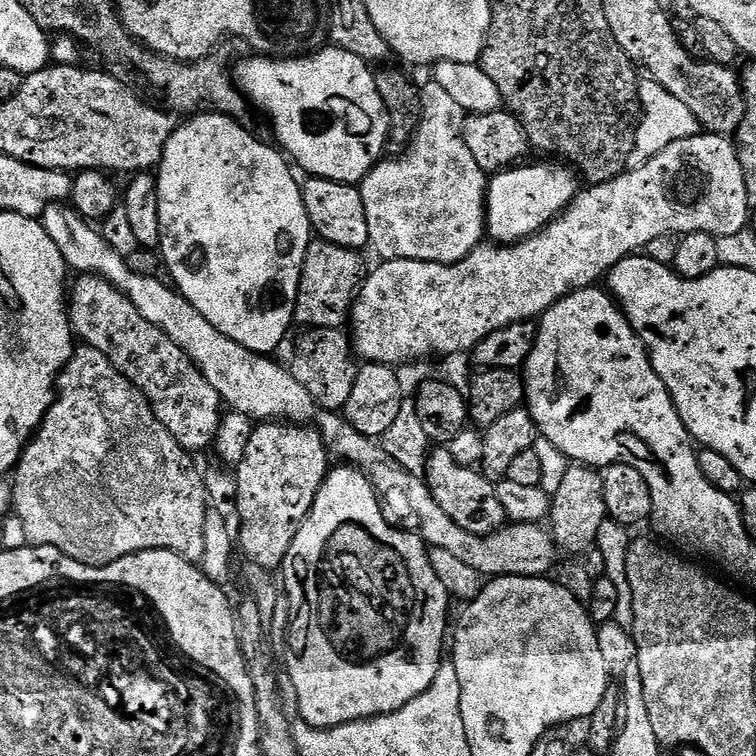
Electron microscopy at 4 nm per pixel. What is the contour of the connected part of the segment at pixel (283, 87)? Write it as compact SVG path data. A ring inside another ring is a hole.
M325 46L311 56L299 58L252 59L256 60L248 60L240 69L235 69L235 83L253 109L261 108L268 115L280 139L279 147L294 164L296 159L295 167L305 168L309 177L321 176L353 186L367 178L385 155L388 143L388 115L378 94L373 69L354 54L335 46Z

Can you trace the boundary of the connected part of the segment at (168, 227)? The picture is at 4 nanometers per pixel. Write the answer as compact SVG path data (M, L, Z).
M197 114L185 119L172 133L170 142L164 147L164 157L160 159L156 176L162 263L163 267L167 268L171 274L172 284L176 291L187 298L190 306L194 306L194 310L198 310L198 314L202 314L202 318L206 318L206 322L210 322L210 326L214 326L214 330L218 330L226 338L230 338L238 346L245 348L247 352L272 354L272 351L283 342L288 327L293 327L296 319L296 295L300 285L302 262L306 258L308 245L314 239L314 233L310 218L306 214L304 199L300 193L301 181L299 179L296 181L292 177L293 169L290 167L289 161L275 147L272 149L270 145L263 144L258 137L251 136L247 132L248 130L245 125L237 124L236 121L225 116Z

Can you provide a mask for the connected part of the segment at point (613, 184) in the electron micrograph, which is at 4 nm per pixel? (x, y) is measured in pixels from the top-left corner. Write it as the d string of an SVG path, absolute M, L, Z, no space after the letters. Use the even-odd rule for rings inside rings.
M701 134L682 141L675 141L672 145L666 146L652 160L646 161L644 165L625 170L621 176L616 176L610 182L593 184L585 187L585 189L585 192L583 189L576 199L568 205L568 209L557 216L543 232L537 232L536 235L529 236L527 240L521 240L518 244L493 246L491 243L481 242L469 256L464 260L459 260L457 264L431 264L417 260L386 260L377 263L377 268L373 272L371 269L367 273L364 285L356 293L356 302L352 305L350 313L350 339L355 355L361 361L369 364L401 366L400 364L406 363L407 360L420 360L423 356L456 356L459 352L468 354L478 342L482 342L490 334L494 334L511 324L535 321L543 316L546 310L550 310L550 306L554 306L562 297L567 296L569 292L578 292L582 288L590 288L597 282L603 281L615 264L622 262L627 256L637 255L646 245L654 242L654 238L662 238L663 236L679 238L691 232L705 232L719 238L738 234L749 227L748 211L750 211L750 205L746 194L746 178L742 174L742 164L736 154L735 143L726 136Z

